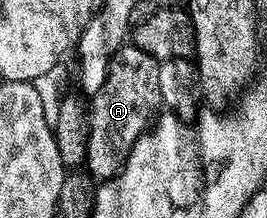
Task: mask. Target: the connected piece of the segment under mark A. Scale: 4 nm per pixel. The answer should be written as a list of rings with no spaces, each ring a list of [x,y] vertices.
[[[133,46],[119,48],[110,58],[102,90],[95,92],[90,100],[87,175],[97,182],[111,180],[118,175],[134,142],[138,142],[138,138],[149,131],[161,108],[158,61],[150,53],[144,53]]]

